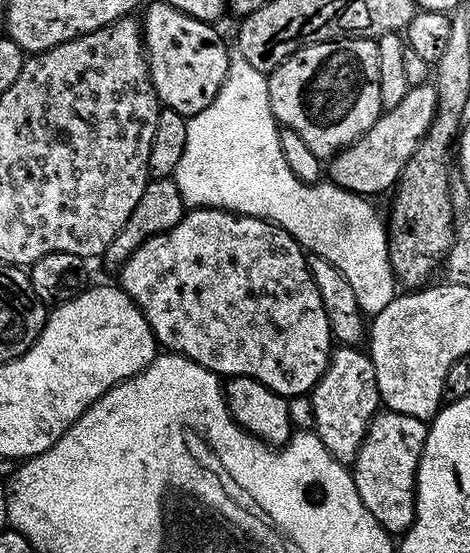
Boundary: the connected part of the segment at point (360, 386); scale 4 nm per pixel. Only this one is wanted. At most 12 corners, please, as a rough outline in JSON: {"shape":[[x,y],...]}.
{"shape":[[337,347],[310,396],[315,431],[355,457],[382,404],[372,361]]}

